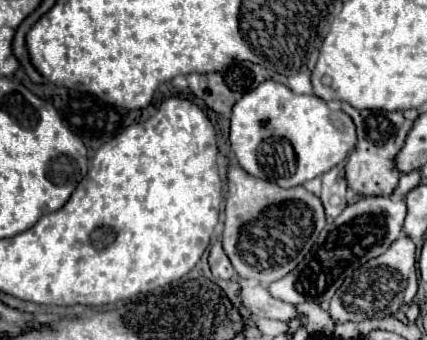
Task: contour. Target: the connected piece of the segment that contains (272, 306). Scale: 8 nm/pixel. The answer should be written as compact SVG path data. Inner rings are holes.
M246 285L240 291L244 305L256 315L256 317L266 317L266 319L278 319L278 321L292 321L302 317L294 305L284 303L280 299L274 299L262 285Z

